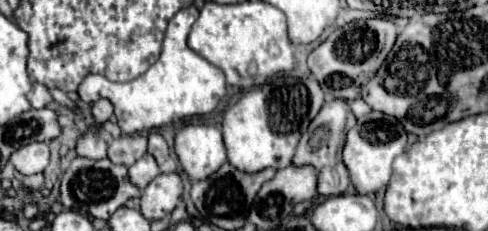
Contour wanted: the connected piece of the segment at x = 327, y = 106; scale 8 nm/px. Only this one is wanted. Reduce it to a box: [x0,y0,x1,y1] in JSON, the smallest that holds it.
[294,100,350,196]

